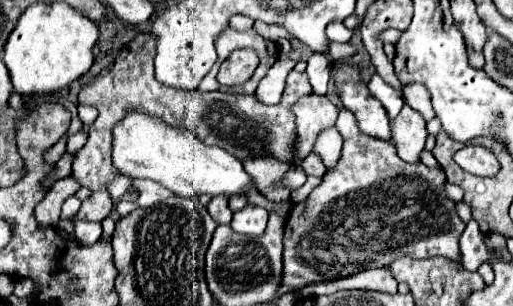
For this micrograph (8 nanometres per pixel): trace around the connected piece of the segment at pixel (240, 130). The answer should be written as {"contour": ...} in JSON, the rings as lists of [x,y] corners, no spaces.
{"contour":[[[147,32],[139,34],[121,48],[115,64],[109,68],[107,74],[99,74],[91,82],[83,84],[79,90],[79,104],[95,106],[99,110],[99,116],[89,128],[87,144],[75,154],[73,160],[71,176],[79,180],[81,186],[87,186],[93,192],[91,198],[81,204],[77,218],[87,222],[103,222],[113,210],[113,202],[107,194],[107,184],[117,178],[115,168],[111,164],[111,132],[117,120],[121,120],[127,110],[139,110],[161,118],[169,126],[191,130],[207,146],[225,148],[239,160],[245,160],[249,156],[273,154],[281,162],[291,162],[295,142],[295,116],[291,112],[291,106],[309,92],[311,84],[307,74],[299,74],[295,70],[287,76],[287,86],[281,104],[277,106],[265,106],[257,98],[247,94],[235,96],[223,92],[199,92],[163,86],[155,80],[153,74],[153,38]]]}

